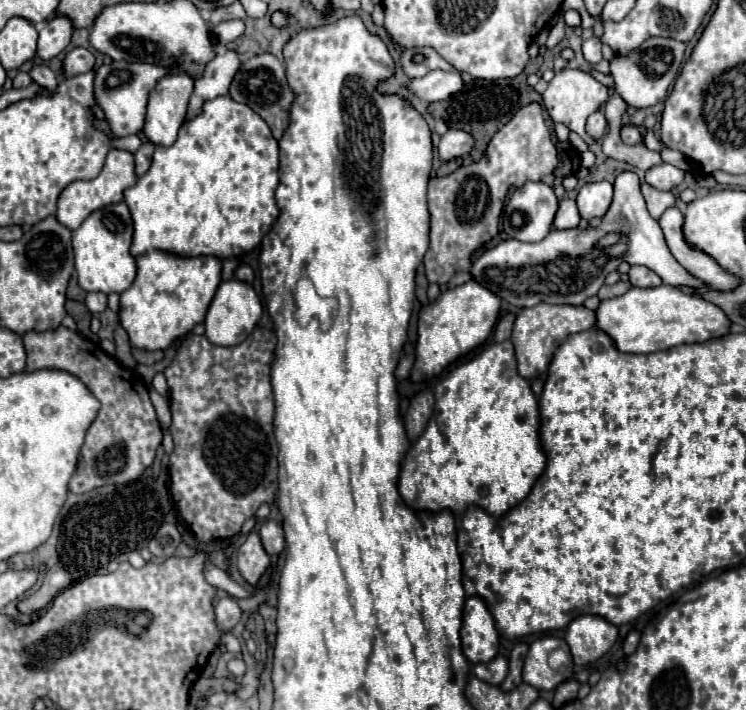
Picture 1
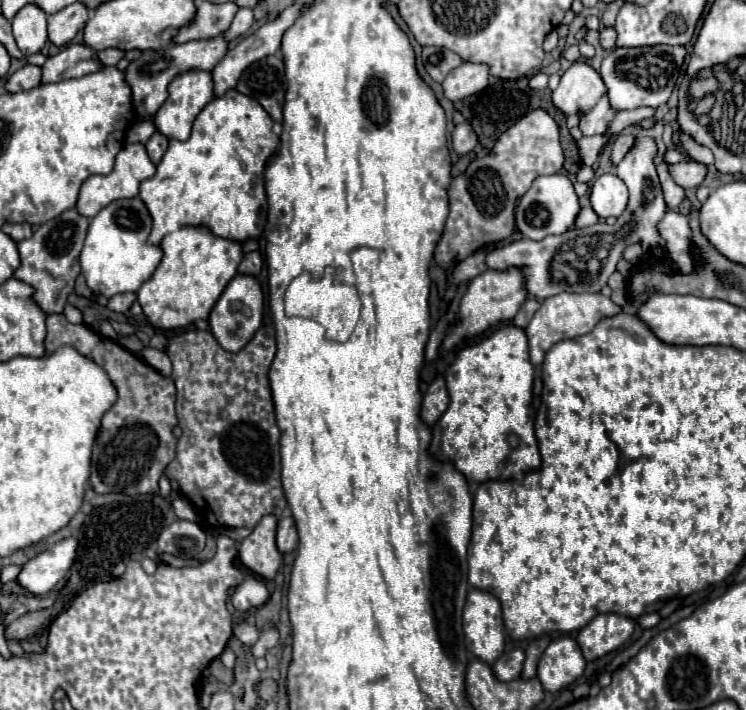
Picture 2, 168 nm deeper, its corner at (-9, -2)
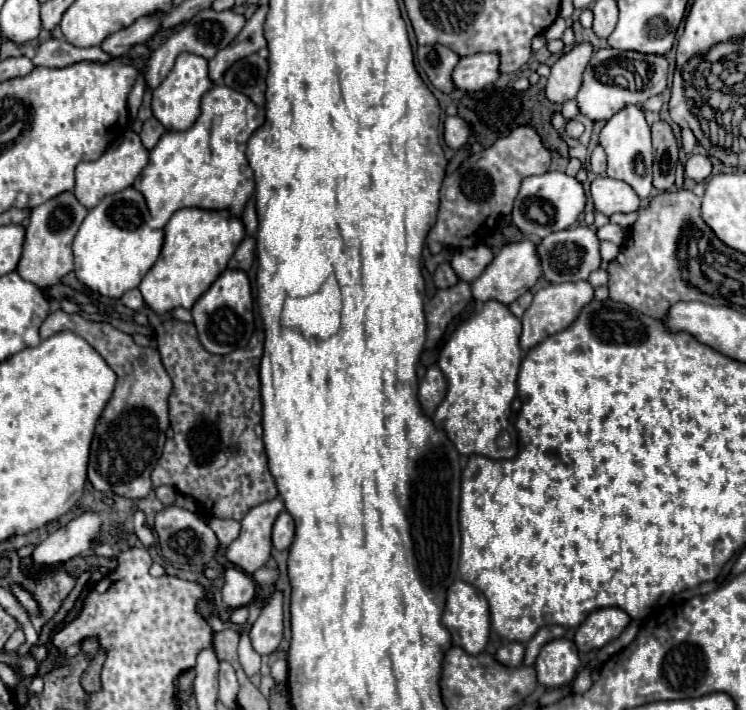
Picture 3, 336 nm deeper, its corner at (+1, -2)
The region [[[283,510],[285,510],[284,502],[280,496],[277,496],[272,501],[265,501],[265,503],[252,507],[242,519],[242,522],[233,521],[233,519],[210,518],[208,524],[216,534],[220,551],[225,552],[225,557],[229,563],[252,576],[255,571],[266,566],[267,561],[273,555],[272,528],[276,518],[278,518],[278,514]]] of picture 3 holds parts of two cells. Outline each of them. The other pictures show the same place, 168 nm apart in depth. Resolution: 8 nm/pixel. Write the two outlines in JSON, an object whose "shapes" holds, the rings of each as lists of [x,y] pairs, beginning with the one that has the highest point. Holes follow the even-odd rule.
{"shapes":[[[[280,496],[252,507],[242,519],[238,538],[224,550],[229,563],[251,576],[266,566],[274,550],[272,528],[278,514],[283,510],[285,505]]],[[[210,518],[208,524],[216,534],[220,551],[226,550],[230,543],[238,538],[241,530],[241,522],[233,519]]]]}

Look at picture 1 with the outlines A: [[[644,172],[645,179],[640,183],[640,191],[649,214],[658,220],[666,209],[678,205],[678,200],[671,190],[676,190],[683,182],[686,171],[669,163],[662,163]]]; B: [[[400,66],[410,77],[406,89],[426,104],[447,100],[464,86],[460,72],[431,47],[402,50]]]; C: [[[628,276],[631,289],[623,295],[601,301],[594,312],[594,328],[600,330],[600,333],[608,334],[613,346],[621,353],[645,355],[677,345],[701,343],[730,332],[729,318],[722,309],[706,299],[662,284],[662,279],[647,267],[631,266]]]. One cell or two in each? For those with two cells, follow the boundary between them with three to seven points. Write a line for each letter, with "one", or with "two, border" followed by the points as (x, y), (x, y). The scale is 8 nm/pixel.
A: two, border (644, 182), (655, 188), (670, 192)
B: two, border (453, 68), (449, 70), (429, 70), (422, 76), (410, 79)
C: two, border (662, 284), (651, 287), (632, 286)

